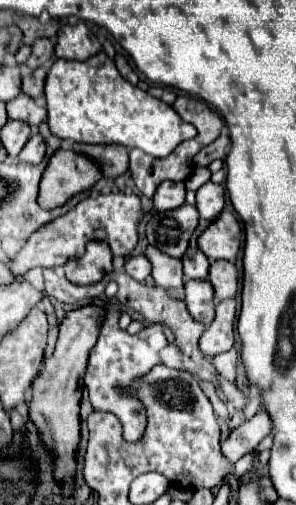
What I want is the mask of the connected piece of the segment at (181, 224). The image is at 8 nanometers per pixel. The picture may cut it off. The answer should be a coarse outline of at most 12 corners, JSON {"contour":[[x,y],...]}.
{"contour":[[193,205],[155,213],[147,241],[183,257],[199,213]]}

